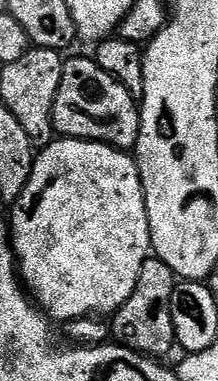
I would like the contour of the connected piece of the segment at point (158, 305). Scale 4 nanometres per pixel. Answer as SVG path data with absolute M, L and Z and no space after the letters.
M156 256L149 257L139 272L135 292L117 309L111 318L111 334L120 345L158 360L164 359L171 346L177 342L175 324L171 320L171 296L175 296L178 284L177 273Z

